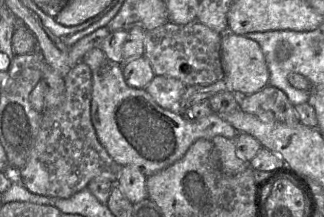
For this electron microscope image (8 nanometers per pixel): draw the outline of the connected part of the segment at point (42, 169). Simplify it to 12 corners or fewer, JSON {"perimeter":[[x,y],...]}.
{"perimeter":[[80,61],[41,112],[25,165],[30,192],[69,198],[123,166],[91,121],[92,72]]}

